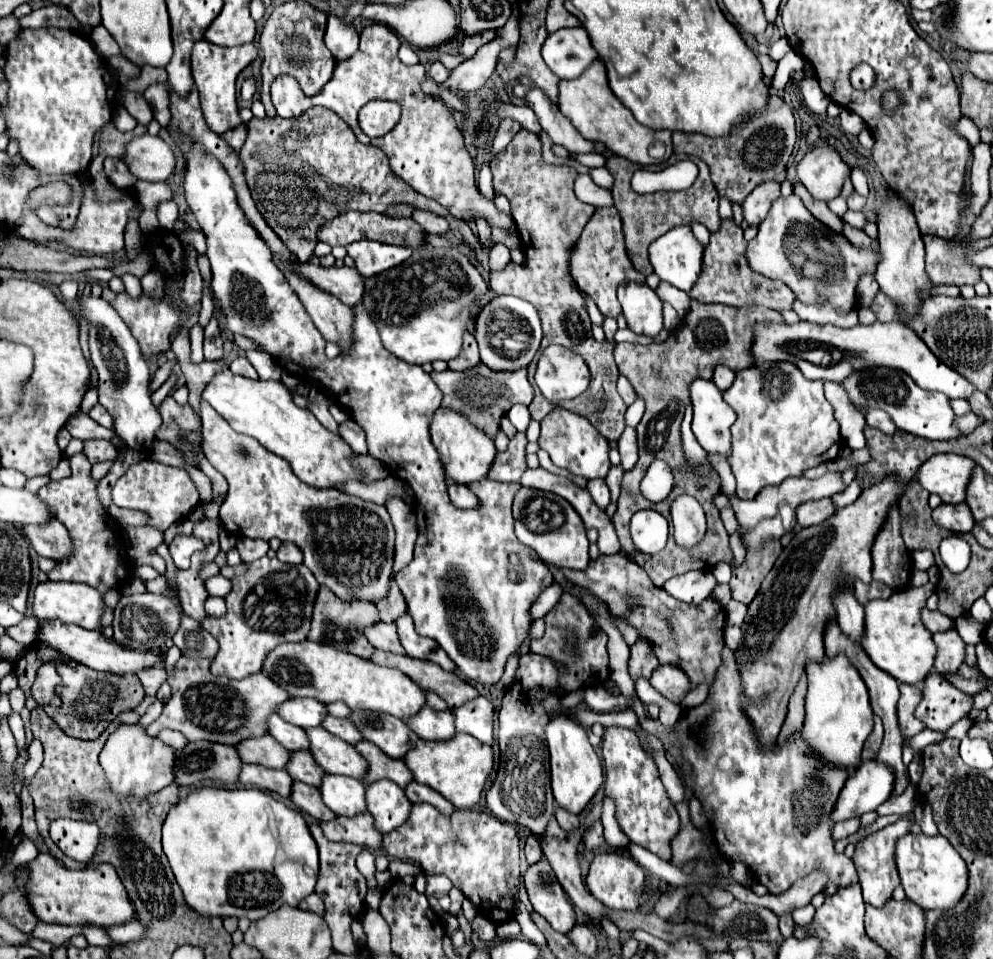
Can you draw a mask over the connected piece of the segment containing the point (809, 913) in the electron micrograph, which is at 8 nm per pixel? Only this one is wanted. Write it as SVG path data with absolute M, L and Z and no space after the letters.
M811 904L805 906L804 908L794 911L792 914L794 922L800 926L804 926L805 924L810 923L813 919L815 911L815 907Z

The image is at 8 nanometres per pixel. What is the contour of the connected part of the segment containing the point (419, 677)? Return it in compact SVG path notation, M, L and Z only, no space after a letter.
M375 650L371 660L379 666L389 666L389 668L401 670L411 680L415 680L423 690L439 694L451 710L455 710L457 706L463 706L467 700L473 700L479 696L479 692L471 684L463 682L457 674L445 672L441 666L431 664L427 660L417 660L411 656L395 656L395 654L387 654L383 650Z

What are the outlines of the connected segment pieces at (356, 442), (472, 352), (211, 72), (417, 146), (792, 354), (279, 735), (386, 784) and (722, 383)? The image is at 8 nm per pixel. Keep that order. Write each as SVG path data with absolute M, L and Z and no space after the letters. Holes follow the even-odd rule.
M347 418L345 422L339 424L339 436L349 442L349 446L353 446L353 450L357 454L367 454L367 442L365 442L365 434L363 430L351 420Z
M467 330L463 334L463 348L461 354L453 360L447 362L449 370L467 370L469 366L475 366L479 362L479 350L477 350L477 342L473 338L473 334Z
M199 40L193 46L193 54L191 54L193 80L199 90L205 120L213 132L223 134L223 132L241 124L237 102L235 102L235 80L241 74L241 70L247 68L257 58L257 52L259 50L255 44L241 44L241 46L233 46L233 48L223 48L223 46L215 46L207 40Z
M383 24L365 26L365 30L360 33L359 50L351 58L337 64L331 82L327 82L327 86L315 96L305 96L305 92L293 76L277 76L271 84L271 102L277 114L281 118L297 118L313 106L329 108L337 112L343 122L347 122L347 126L355 132L361 144L371 144L383 150L389 158L391 170L399 178L403 178L419 194L439 202L443 208L451 212L451 216L465 222L475 220L479 216L495 228L515 230L511 214L497 210L495 202L479 192L475 184L475 166L465 148L463 136L453 120L453 114L441 100L437 102L433 96L423 94L421 82L425 78L425 68L421 64L401 64L397 58L399 44L401 42L391 28ZM371 100L395 100L403 108L401 120L395 124L391 132L387 132L381 138L369 138L367 134L363 134L357 122L359 108Z
M893 320L889 324L875 322L871 326L855 326L855 328L837 328L831 324L813 324L813 322L795 322L795 324L757 324L753 330L753 346L751 346L755 366L791 362L795 364L805 378L809 380L833 380L841 382L847 374L861 370L865 366L891 366L895 370L907 372L915 384L927 390L939 390L947 398L969 398L975 388L961 378L955 370L945 366L935 358L935 354L925 346L925 342L905 324ZM809 350L839 350L843 354L841 360L831 362L829 366L819 366L805 360L805 352Z
M271 714L271 718L267 720L269 724L269 734L283 744L287 750L295 752L295 750L307 750L309 748L309 740L303 728L285 722L279 714Z
M379 780L367 786L367 808L383 834L399 828L409 818L411 806L413 802L405 790L391 780Z
M725 366L717 368L715 374L713 374L713 382L715 382L715 386L717 386L721 392L725 392L727 388L731 388L731 382L733 382L733 380L735 380L735 372L729 370L729 368L725 368Z

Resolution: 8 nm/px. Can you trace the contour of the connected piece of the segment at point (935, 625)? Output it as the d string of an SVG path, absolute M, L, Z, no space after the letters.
M923 608L923 624L935 634L935 632L945 632L945 630L951 630L955 624L949 616L941 614L941 612L931 612L927 608Z

